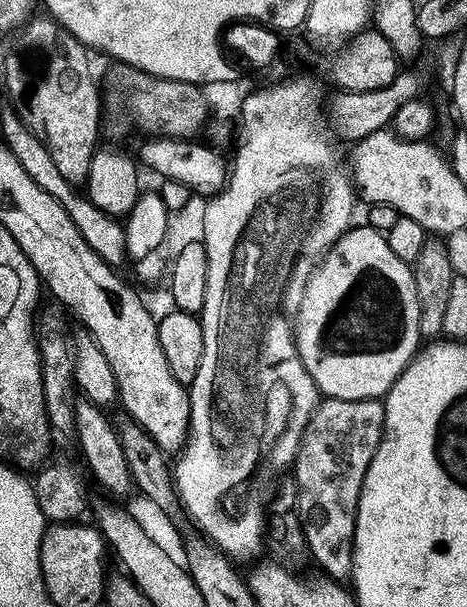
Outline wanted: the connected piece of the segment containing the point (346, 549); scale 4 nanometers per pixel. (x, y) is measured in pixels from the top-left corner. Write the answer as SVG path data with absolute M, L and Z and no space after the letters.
M322 398L311 413L309 424L301 438L297 457L291 468L297 485L297 515L309 546L312 562L322 567L330 579L345 581L353 574L353 542L359 497L367 469L379 449L385 434L385 404L381 399L330 399Z

